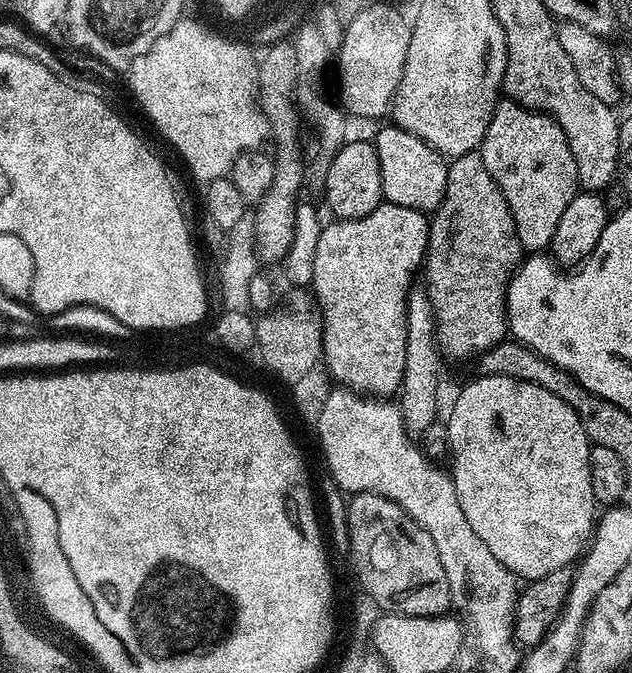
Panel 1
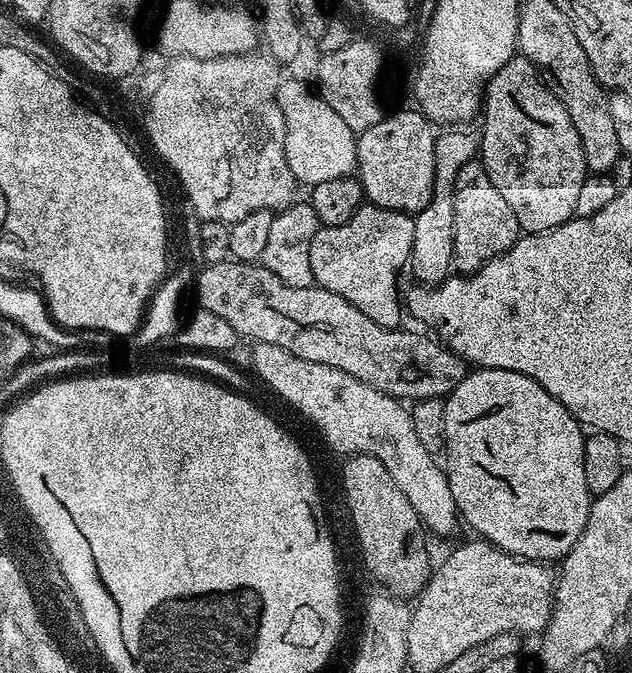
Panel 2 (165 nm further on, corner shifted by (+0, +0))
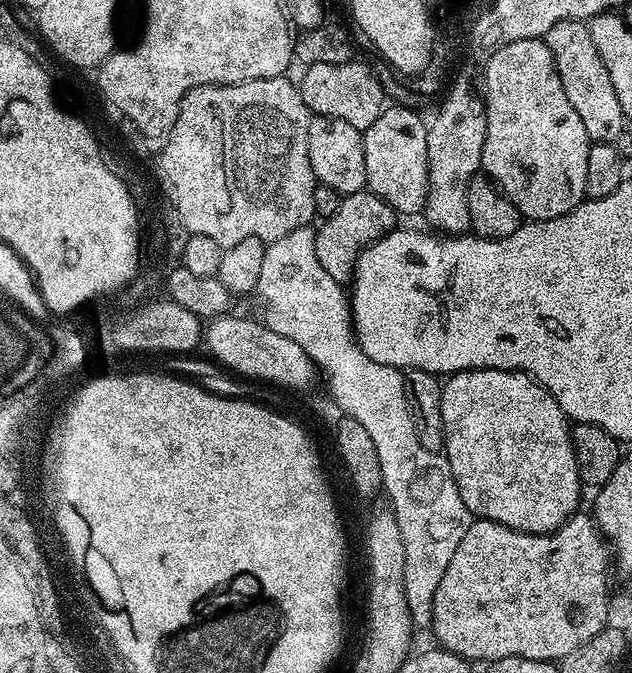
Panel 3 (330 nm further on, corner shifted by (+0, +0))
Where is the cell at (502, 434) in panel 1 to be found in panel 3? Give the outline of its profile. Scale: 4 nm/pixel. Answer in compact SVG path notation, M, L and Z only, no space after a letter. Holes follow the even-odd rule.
M471 368L468 372L453 372L443 381L440 390L440 413L444 423L444 447L443 455L448 458L448 465L454 474L454 482L458 486L458 494L462 494L462 502L466 502L468 511L473 517L482 520L493 520L502 526L510 526L519 532L533 532L535 536L543 532L553 532L560 528L577 511L580 504L580 475L574 458L574 446L572 445L572 433L570 421L564 411L558 406L558 402L537 380L527 376L524 372L507 372L497 368Z

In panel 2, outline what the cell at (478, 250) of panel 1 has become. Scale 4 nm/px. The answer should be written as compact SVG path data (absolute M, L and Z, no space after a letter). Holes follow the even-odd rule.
M479 159L466 162L454 178L454 254L453 265L460 270L475 270L501 256L520 239L520 223L514 218L514 210L498 194L490 174L486 174Z

